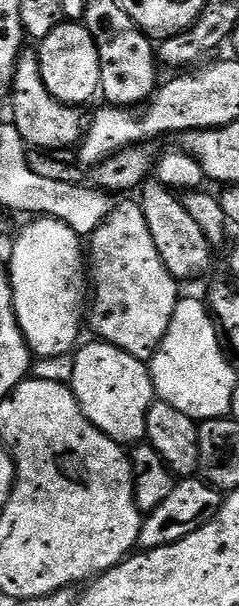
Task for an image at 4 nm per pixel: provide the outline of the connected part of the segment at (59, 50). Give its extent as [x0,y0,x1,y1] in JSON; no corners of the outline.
[36,23,101,107]

